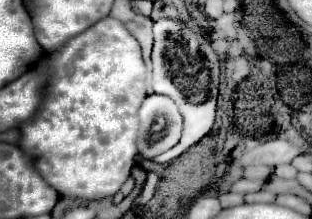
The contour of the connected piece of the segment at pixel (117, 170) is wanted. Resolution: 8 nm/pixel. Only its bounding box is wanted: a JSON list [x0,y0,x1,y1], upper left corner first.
[21,17,147,201]

